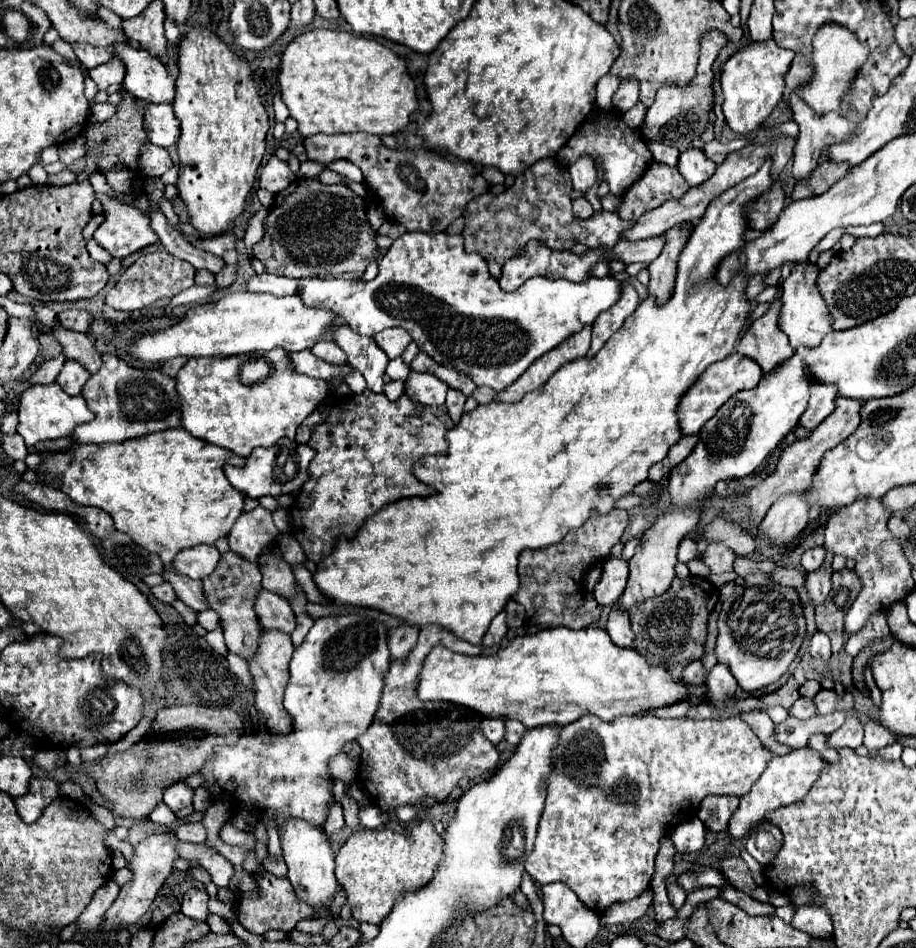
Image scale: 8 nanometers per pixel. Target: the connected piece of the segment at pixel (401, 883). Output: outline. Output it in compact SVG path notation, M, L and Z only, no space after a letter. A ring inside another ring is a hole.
M428 819L414 821L410 837L390 829L354 831L336 855L336 879L346 891L346 903L352 917L358 919L358 923L380 925L400 895L430 883L432 873L442 859L442 845L440 835Z

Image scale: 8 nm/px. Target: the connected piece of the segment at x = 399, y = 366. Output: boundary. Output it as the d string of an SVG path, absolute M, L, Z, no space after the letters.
M398 357L398 359L392 359L390 363L388 363L388 367L386 367L386 375L390 377L390 379L406 379L406 375L410 373L410 367L402 361L402 357Z

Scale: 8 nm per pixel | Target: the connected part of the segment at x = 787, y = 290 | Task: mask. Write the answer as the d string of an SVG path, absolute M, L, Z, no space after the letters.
M806 261L806 263L796 263L792 267L792 273L790 277L782 283L782 313L780 313L780 329L788 335L790 339L790 345L792 347L798 347L798 345L808 345L808 347L814 347L818 345L826 333L832 331L832 323L834 319L830 319L830 311L818 291L818 273L820 273L820 267Z

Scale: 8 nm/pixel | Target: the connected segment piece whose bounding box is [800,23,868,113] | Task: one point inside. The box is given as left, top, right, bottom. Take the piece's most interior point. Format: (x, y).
(837, 57)

